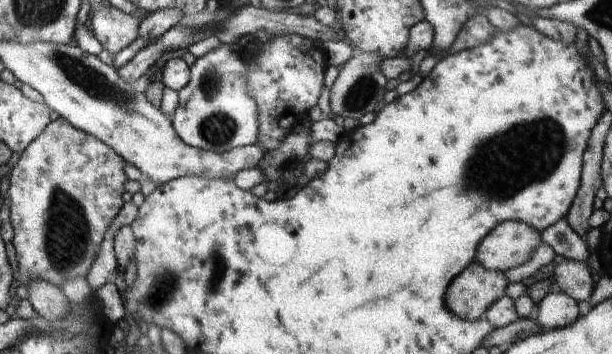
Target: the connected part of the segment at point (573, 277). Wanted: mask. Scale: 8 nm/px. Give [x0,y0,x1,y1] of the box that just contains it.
[553,259,595,305]

